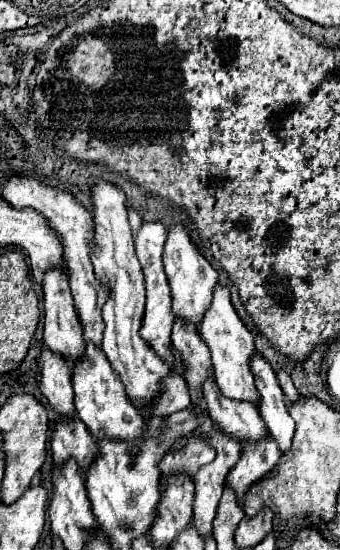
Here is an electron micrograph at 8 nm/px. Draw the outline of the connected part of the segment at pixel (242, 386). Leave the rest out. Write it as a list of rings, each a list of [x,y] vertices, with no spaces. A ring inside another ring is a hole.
[[[216,284],[212,292],[212,304],[208,312],[204,314],[204,320],[200,322],[200,336],[208,344],[212,352],[212,366],[214,366],[214,378],[220,386],[222,394],[232,400],[250,400],[258,402],[258,390],[254,386],[254,376],[250,372],[250,356],[254,354],[254,338],[244,326],[244,322],[238,318],[232,302],[230,302],[230,288]]]

